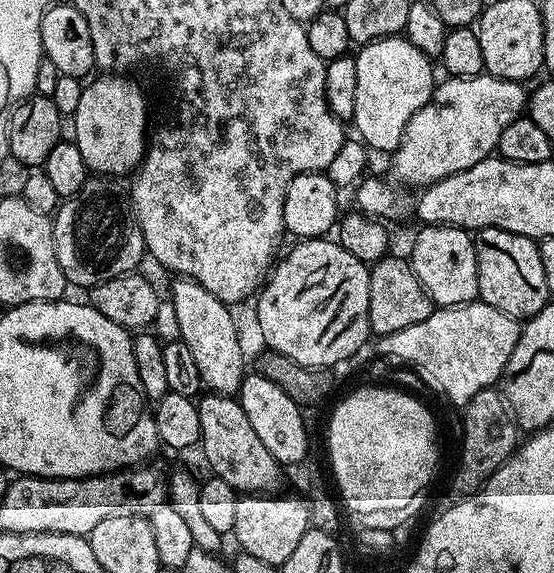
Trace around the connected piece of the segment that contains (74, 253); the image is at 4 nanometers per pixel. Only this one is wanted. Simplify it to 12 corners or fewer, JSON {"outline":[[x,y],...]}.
{"outline":[[87,176],[53,214],[58,269],[93,287],[135,272],[130,194]]}

